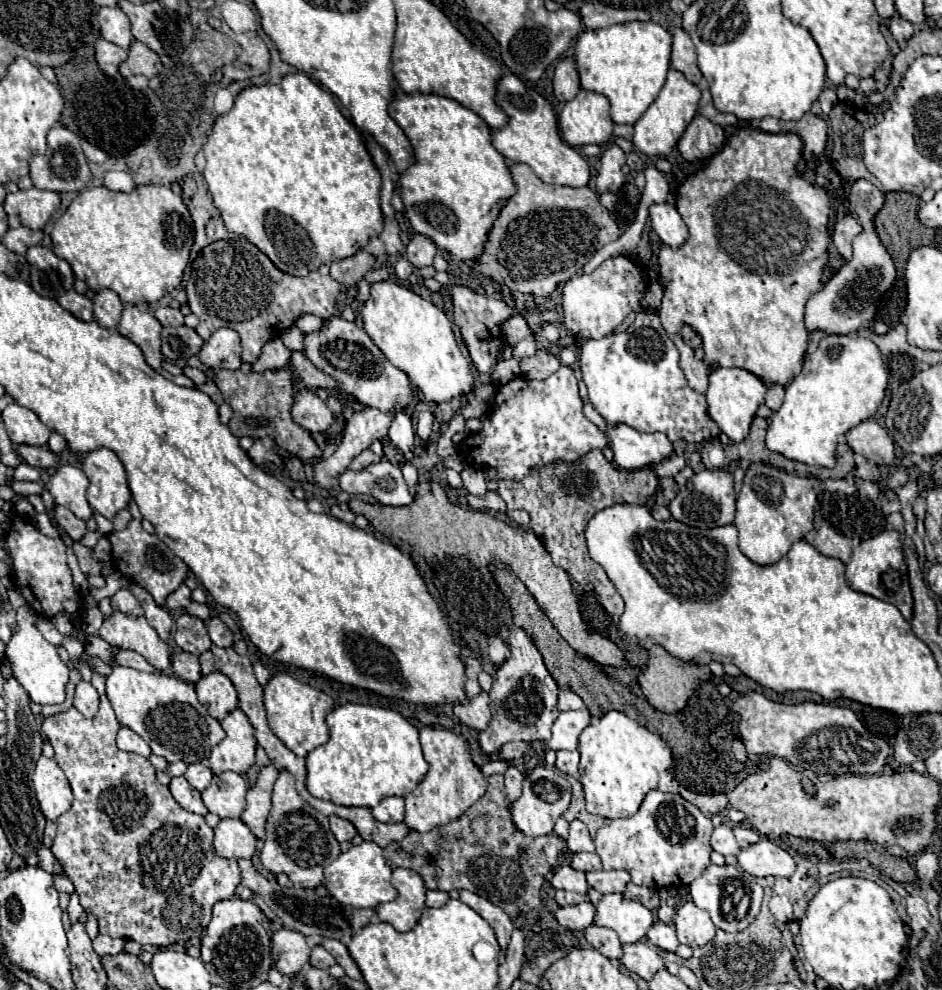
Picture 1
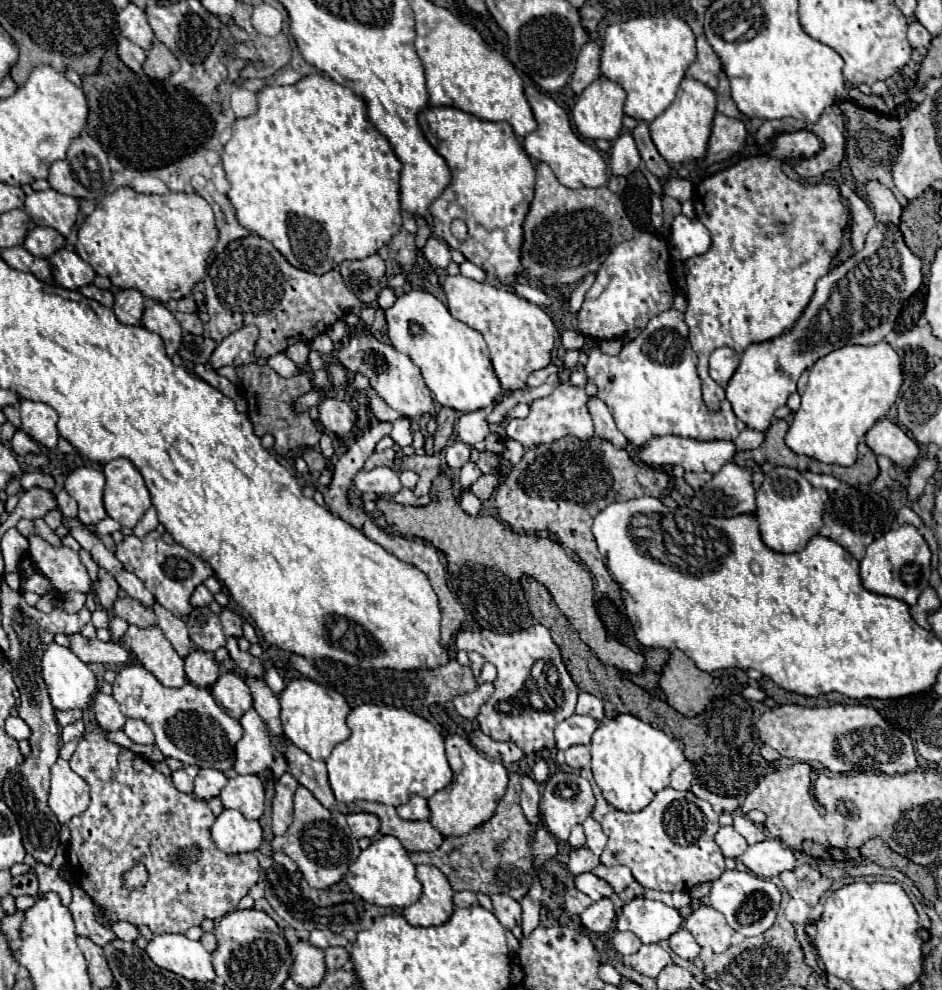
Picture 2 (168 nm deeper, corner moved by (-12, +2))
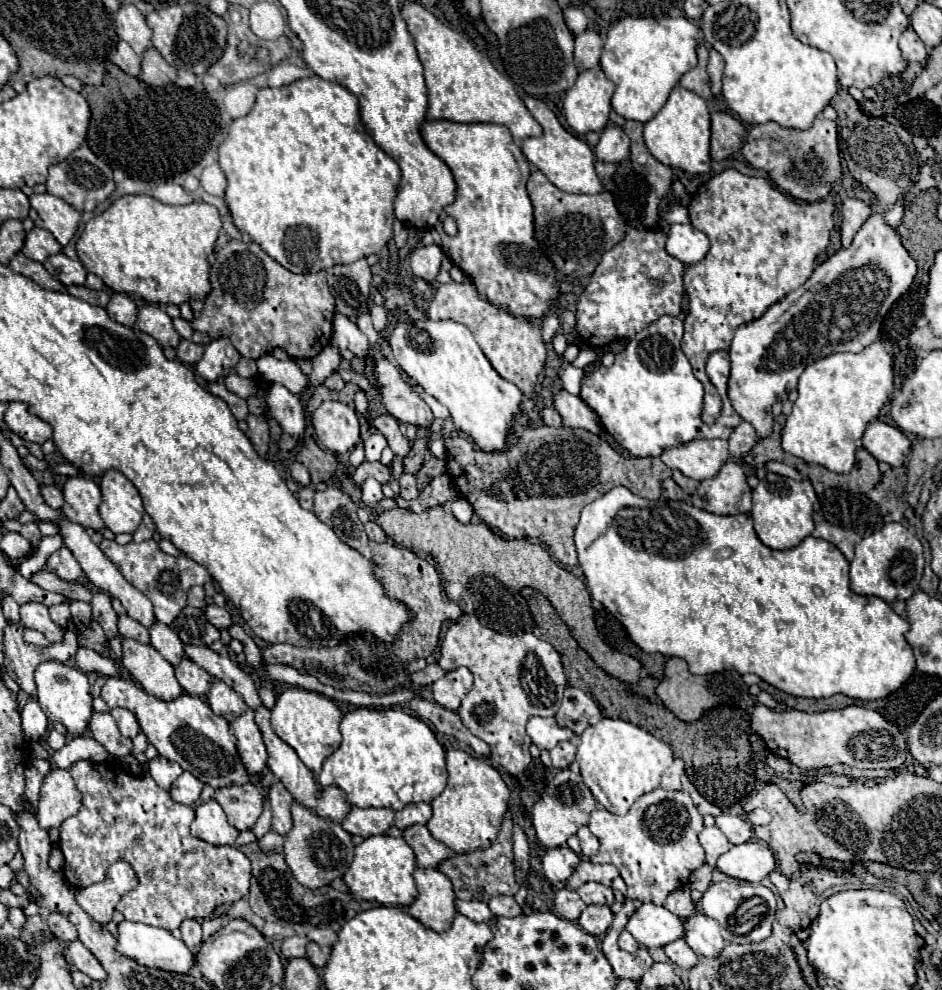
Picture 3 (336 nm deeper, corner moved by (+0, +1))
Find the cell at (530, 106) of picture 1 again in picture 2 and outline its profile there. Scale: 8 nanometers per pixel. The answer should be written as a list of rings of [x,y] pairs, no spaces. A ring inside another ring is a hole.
[[[526,85],[524,93],[526,93],[526,99],[528,99],[530,107],[532,107],[534,117],[536,117],[536,123],[538,123],[538,129],[528,133],[522,139],[524,151],[532,159],[548,163],[550,169],[554,171],[554,175],[558,177],[558,181],[564,187],[572,187],[572,189],[576,189],[576,187],[604,187],[608,183],[606,163],[604,163],[602,155],[594,147],[590,147],[588,143],[580,141],[574,135],[566,111],[554,99],[550,99],[548,95],[544,95],[542,91],[538,91],[532,85]]]

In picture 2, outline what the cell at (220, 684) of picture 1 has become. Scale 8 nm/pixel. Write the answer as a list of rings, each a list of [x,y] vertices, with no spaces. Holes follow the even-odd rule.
[[[222,673],[210,689],[214,701],[228,711],[230,717],[240,719],[252,707],[252,695],[246,681],[238,673]]]

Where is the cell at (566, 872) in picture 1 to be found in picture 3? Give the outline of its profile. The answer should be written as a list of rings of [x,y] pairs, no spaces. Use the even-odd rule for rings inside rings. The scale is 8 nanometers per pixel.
[[[588,882],[582,888],[578,888],[576,892],[580,894],[580,898],[586,904],[606,904],[606,906],[614,904],[614,892],[612,892],[612,888],[608,888],[604,884],[598,884],[598,882]]]

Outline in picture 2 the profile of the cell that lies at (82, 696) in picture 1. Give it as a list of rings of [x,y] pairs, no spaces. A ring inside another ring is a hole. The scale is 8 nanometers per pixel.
[[[96,691],[94,693],[94,699],[92,699],[92,711],[96,715],[98,725],[104,731],[118,731],[118,729],[124,727],[126,717],[122,715],[120,705],[116,703],[116,699],[112,695],[106,695],[102,691]]]

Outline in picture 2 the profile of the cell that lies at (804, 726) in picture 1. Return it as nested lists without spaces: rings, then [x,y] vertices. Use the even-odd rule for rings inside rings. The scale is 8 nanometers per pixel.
[[[776,705],[764,713],[758,723],[760,741],[776,749],[782,757],[794,761],[820,761],[834,773],[874,771],[874,773],[908,773],[918,767],[912,741],[900,729],[892,729],[876,709],[866,705],[832,705],[800,707]]]

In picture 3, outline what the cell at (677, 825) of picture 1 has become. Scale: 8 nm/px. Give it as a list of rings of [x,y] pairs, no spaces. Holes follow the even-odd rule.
[[[656,788],[644,796],[640,796],[626,816],[616,816],[606,808],[596,808],[590,814],[588,822],[590,832],[600,840],[600,850],[592,858],[592,862],[610,862],[618,868],[620,876],[628,886],[628,898],[640,902],[662,904],[670,892],[684,886],[690,874],[704,864],[704,848],[698,842],[698,834],[702,830],[702,816],[698,814],[692,798],[686,792],[666,792]]]

